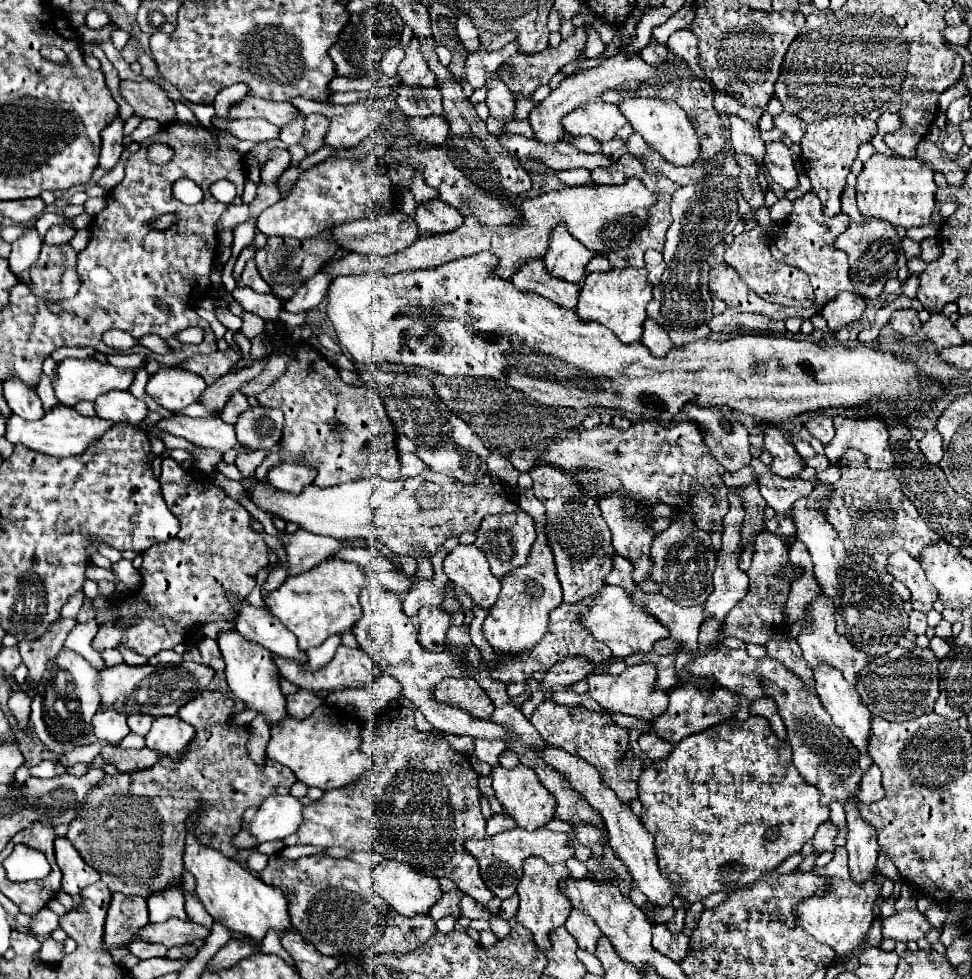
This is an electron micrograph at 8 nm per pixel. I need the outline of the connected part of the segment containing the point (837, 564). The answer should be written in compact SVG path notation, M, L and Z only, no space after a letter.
M819 481L813 491L793 507L797 539L803 541L811 553L813 575L821 585L823 595L833 599L839 635L871 657L877 657L891 651L897 645L897 639L907 631L907 611L903 609L901 595L895 593L889 583L883 583L879 573L865 567L865 563L849 553L841 539L837 539L837 531L833 531L833 525L827 523L825 513L821 511L821 503L825 503L829 495L833 495L833 485Z

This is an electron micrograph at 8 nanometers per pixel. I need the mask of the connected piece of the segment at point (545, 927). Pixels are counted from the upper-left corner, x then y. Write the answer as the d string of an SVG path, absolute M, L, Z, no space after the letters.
M529 857L523 863L523 877L517 885L517 893L521 899L517 921L533 933L533 939L539 949L547 949L551 945L549 931L561 927L571 913L571 901L559 889L559 881L567 875L569 875L569 869L565 865L549 865L541 857Z

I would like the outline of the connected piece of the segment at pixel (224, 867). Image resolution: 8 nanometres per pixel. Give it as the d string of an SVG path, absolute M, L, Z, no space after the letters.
M201 809L189 813L187 825L187 841L185 841L185 869L191 871L197 879L197 895L207 909L207 913L215 919L225 923L231 931L239 931L249 935L253 941L261 943L265 933L269 929L285 931L291 927L289 913L287 913L287 901L277 887L265 885L259 877L255 877L249 869L245 869L239 861L225 857L219 849L205 845L199 841L197 825L199 825Z

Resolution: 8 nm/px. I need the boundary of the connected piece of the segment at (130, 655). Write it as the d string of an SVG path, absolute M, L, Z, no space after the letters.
M117 647L119 651L121 651L121 655L123 655L123 659L125 659L125 663L127 665L145 665L147 663L147 659L143 657L143 655L137 655L135 651L129 651L129 647Z

